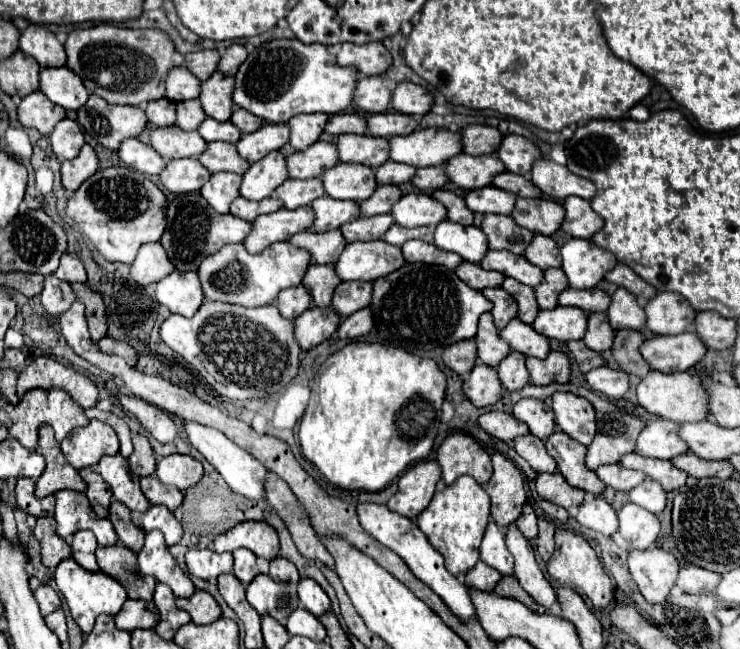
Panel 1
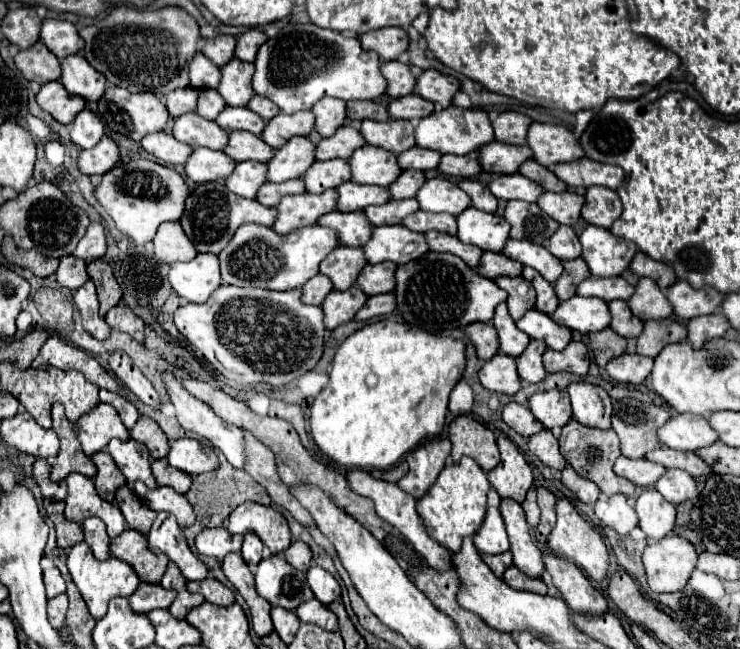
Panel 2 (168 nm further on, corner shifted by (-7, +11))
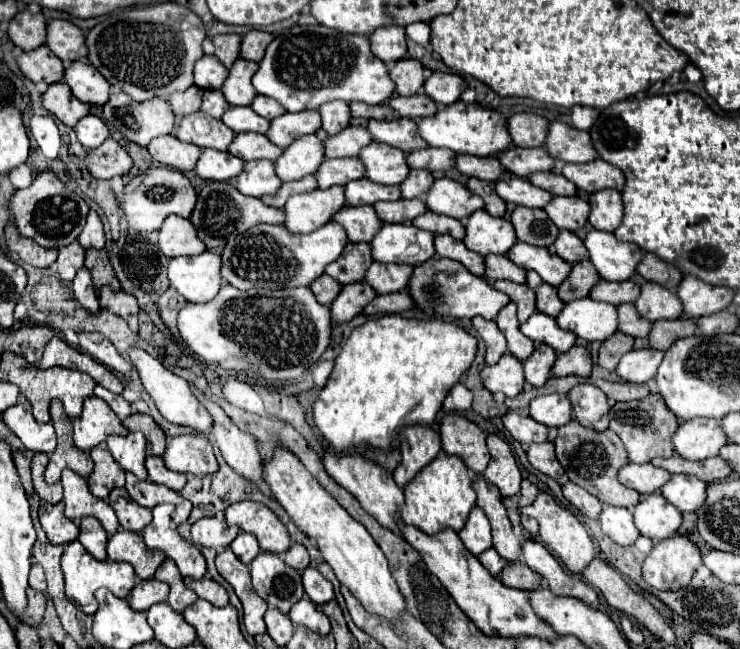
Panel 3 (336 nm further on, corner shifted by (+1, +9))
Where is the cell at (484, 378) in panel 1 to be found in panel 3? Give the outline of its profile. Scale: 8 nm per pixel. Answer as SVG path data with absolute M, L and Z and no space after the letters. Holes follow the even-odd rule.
M506 353L496 365L486 365L480 371L480 379L490 393L504 393L506 397L516 397L524 387L522 363L514 355Z

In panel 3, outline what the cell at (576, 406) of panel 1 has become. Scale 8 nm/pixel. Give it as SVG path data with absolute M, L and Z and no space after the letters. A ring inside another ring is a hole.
M582 383L568 393L568 399L574 409L574 417L582 427L594 431L608 429L608 401L606 395L592 383Z

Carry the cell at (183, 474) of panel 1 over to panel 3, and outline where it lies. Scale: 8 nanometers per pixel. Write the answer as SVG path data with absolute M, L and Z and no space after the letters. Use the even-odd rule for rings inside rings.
M188 433L170 439L162 459L170 471L184 475L208 475L218 471L212 445L200 433Z

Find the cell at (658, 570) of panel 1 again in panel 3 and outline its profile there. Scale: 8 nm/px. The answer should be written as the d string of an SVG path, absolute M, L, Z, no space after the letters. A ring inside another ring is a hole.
M682 535L656 543L642 563L644 581L660 591L678 591L686 587L700 565L698 547Z

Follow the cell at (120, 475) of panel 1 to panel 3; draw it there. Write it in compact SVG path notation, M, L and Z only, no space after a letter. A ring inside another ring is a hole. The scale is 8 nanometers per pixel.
M128 433L128 435L110 435L106 439L108 451L112 453L114 461L124 469L134 473L138 479L148 479L148 471L144 467L146 457L146 439L142 433Z

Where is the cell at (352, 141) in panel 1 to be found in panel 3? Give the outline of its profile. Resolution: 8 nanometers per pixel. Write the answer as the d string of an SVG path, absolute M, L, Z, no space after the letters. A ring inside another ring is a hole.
M370 119L368 131L374 141L386 143L404 153L426 147L426 141L416 133L416 123L410 119L394 119L394 121Z

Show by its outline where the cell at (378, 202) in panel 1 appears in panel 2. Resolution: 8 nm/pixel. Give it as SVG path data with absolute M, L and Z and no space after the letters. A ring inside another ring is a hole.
M414 169L402 171L402 175L390 185L390 193L394 199L410 199L418 193L424 181L426 181L424 171L414 171Z

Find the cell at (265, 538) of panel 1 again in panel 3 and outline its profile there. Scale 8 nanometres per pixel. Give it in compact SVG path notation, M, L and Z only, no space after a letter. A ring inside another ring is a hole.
M240 501L226 509L226 523L254 535L262 551L284 553L290 547L290 535L282 521L262 503Z

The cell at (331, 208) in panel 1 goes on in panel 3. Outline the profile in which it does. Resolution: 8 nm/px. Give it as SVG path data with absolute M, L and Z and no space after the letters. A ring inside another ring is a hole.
M356 179L344 185L346 205L372 205L376 201L396 201L400 199L400 189L378 185L368 179Z

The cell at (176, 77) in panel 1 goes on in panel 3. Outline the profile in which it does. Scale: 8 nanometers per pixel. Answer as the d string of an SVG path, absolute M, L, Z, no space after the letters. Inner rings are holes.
M204 55L194 65L194 85L200 89L220 89L226 77L228 69L212 55Z

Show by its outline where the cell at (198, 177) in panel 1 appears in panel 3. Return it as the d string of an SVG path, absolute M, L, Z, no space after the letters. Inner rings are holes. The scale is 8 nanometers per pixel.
M204 149L194 173L200 179L212 179L212 181L230 181L234 179L234 175L238 175L242 171L244 161L230 155L230 153L222 153L216 149Z

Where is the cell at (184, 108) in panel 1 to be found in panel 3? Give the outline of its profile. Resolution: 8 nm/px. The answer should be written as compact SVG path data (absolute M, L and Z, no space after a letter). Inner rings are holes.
M214 89L214 91L204 91L204 95L202 95L202 107L200 107L202 113L220 119L222 113L224 113L228 107L230 107L230 105L226 103L222 91L218 91L218 89Z

